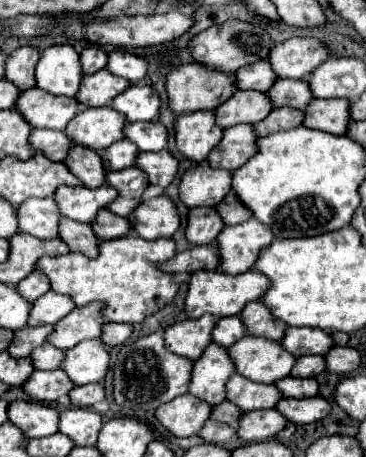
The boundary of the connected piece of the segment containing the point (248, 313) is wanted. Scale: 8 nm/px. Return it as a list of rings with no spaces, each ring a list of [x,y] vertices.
[[[250,301],[242,311],[242,319],[250,335],[258,335],[274,341],[282,341],[288,327],[288,325],[282,325],[280,321],[274,321],[274,317],[270,317],[270,309],[266,309],[262,301]]]

